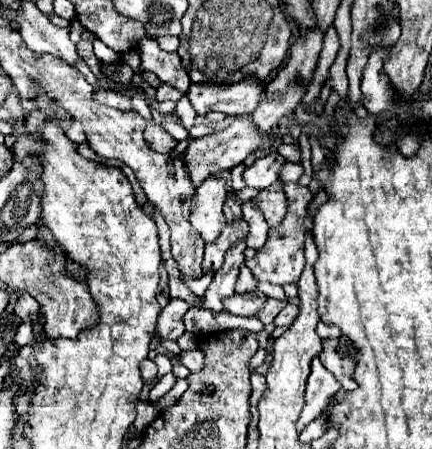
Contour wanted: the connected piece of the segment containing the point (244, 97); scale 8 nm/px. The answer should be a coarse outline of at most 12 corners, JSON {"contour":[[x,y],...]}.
{"contour":[[263,81],[191,83],[197,115],[249,115],[265,93]]}

